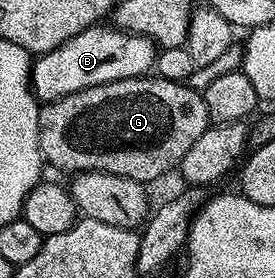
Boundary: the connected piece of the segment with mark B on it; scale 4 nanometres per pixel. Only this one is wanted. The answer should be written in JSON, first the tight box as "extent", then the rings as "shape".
{"extent":[31,26,159,101],"shape":[[[94,26],[83,30],[79,34],[75,34],[75,38],[63,42],[63,46],[50,52],[42,52],[32,61],[31,87],[39,101],[58,100],[61,96],[75,94],[79,90],[87,90],[91,86],[103,86],[107,82],[143,76],[154,67],[159,49],[153,41],[134,32],[123,32],[116,26],[105,27]]]}

